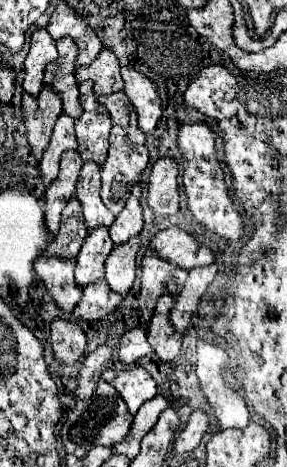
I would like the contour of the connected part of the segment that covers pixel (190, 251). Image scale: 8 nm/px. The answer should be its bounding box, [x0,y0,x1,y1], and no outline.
[151,227,215,269]

